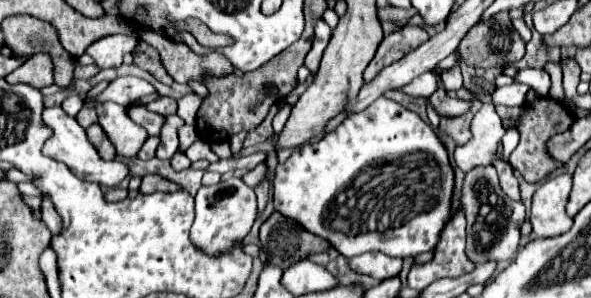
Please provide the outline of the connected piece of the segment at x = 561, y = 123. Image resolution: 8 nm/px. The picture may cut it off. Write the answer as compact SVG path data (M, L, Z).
M538 97L530 107L528 111L520 117L520 119L504 119L504 127L508 125L516 125L518 131L520 131L520 145L512 151L508 163L522 173L522 177L528 181L528 183L536 183L540 179L544 179L550 171L554 171L556 167L560 167L558 161L554 161L548 153L546 153L546 147L544 143L556 135L556 133L562 133L566 131L574 121L574 115L570 115L570 111L560 103L560 101L554 101L554 99L548 99L548 97Z

